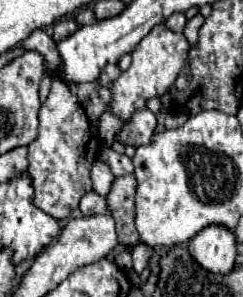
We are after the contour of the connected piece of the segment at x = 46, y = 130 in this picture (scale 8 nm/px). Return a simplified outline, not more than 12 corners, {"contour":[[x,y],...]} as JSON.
{"contour":[[53,78],[29,144],[33,204],[69,218],[91,192],[99,116],[97,82]]}

